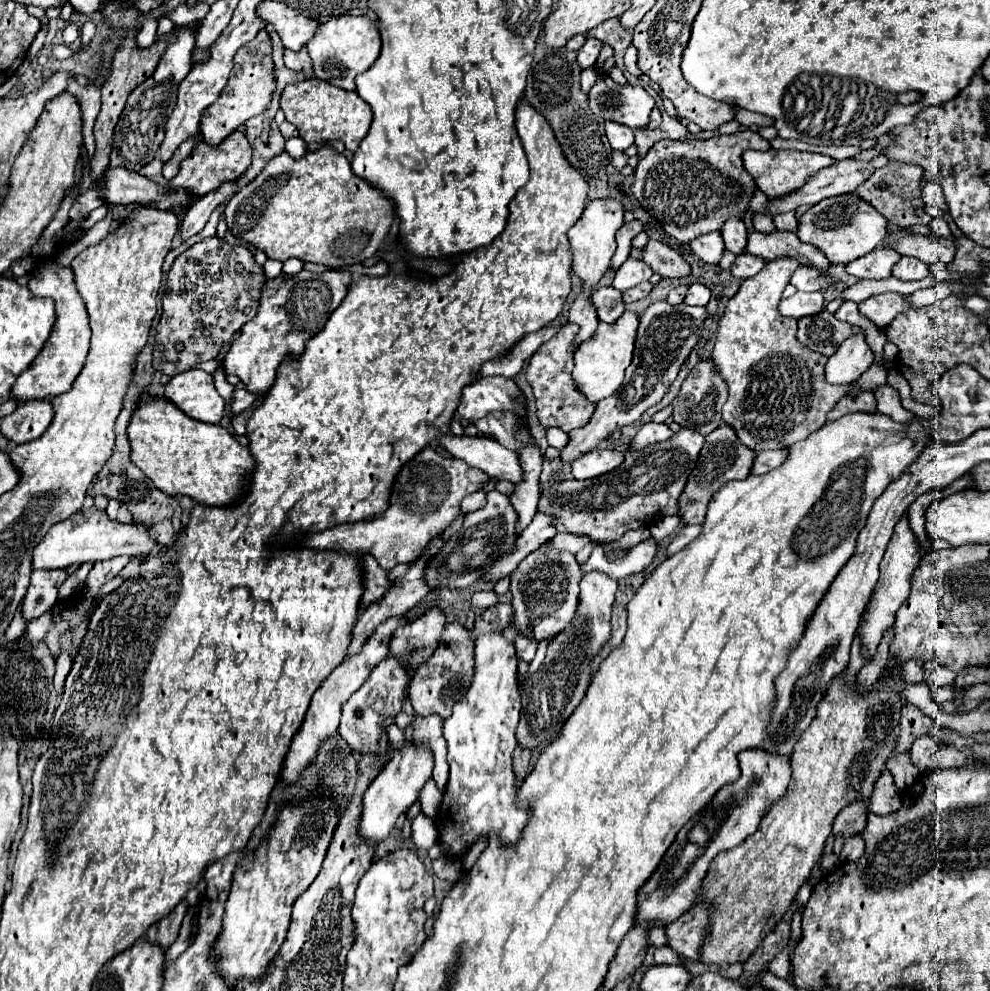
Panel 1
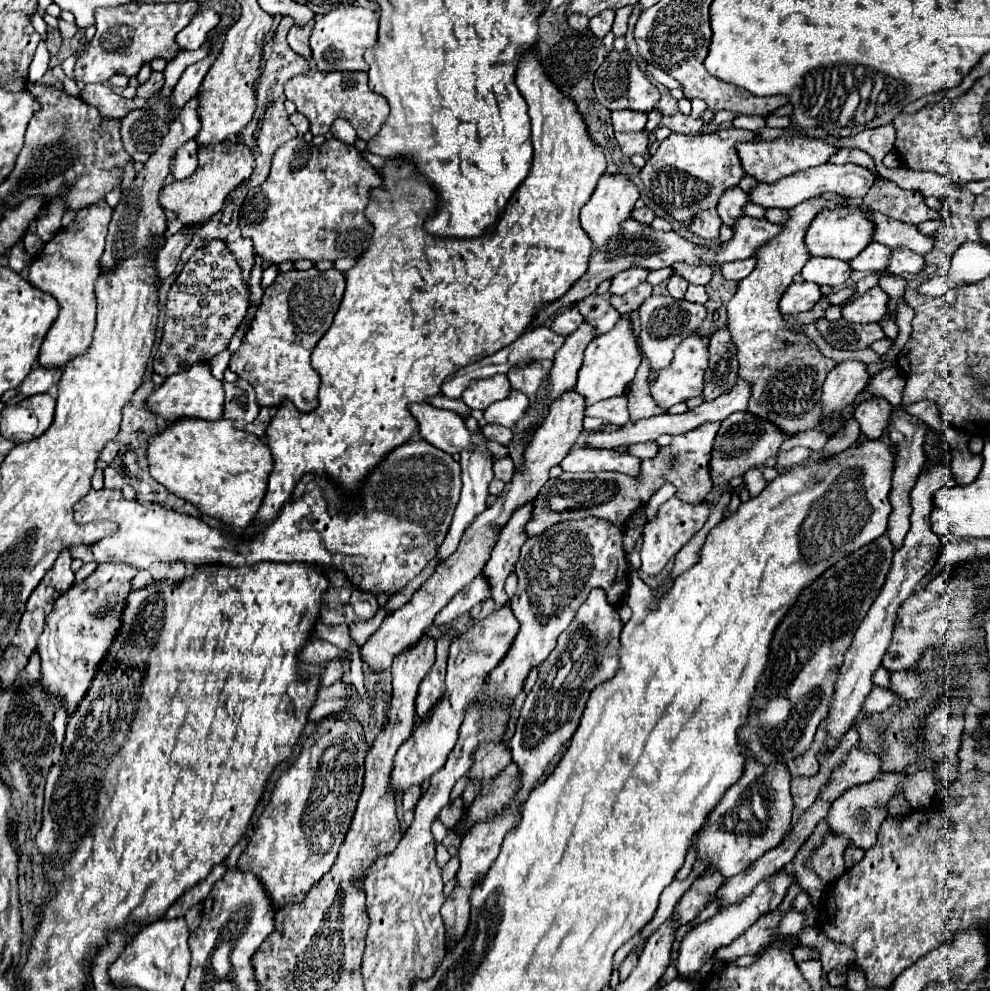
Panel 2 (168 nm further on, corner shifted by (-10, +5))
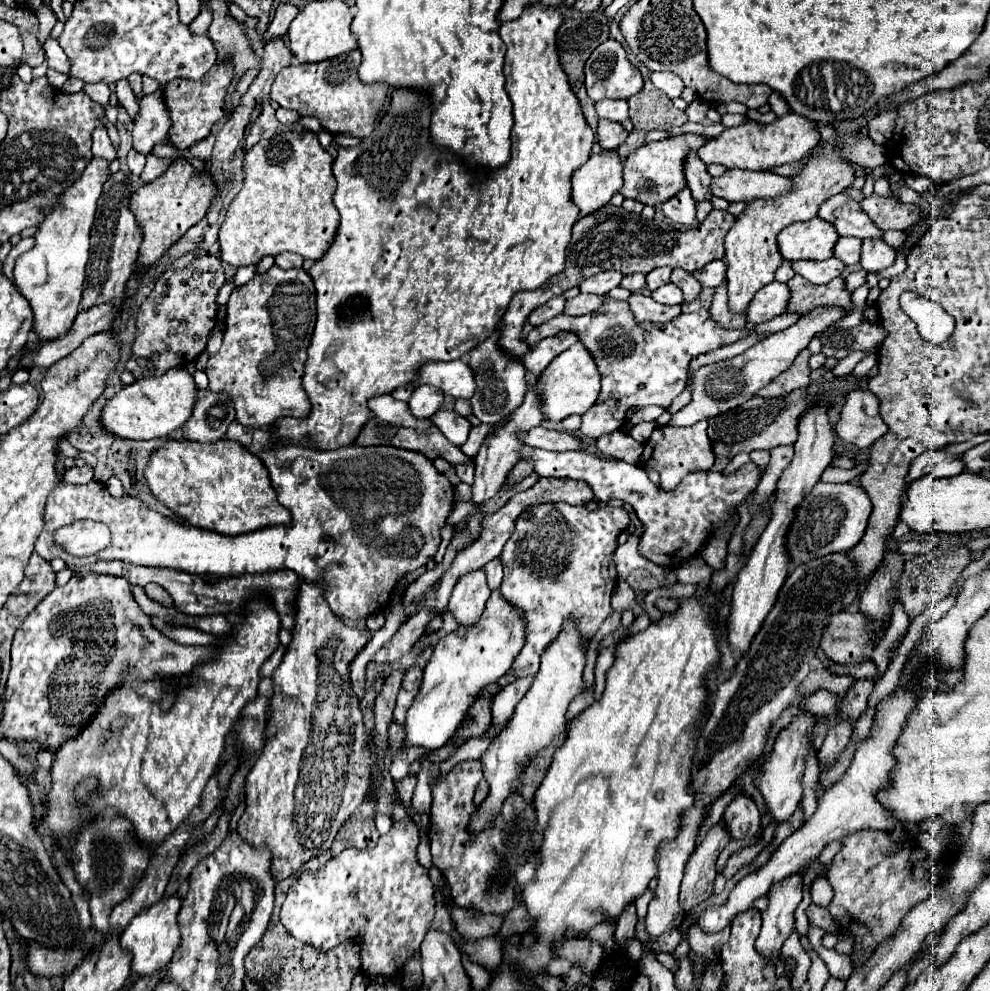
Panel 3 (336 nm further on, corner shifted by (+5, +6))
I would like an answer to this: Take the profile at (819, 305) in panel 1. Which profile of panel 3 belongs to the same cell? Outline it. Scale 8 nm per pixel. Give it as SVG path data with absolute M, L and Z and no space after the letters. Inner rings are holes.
M772 281L768 285L764 285L756 297L752 299L746 319L752 323L764 323L774 319L776 315L786 313L788 307L788 285L780 283L780 281Z

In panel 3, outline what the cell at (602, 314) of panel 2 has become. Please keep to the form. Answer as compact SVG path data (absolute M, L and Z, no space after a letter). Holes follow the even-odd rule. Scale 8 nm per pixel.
M560 331L554 339L544 339L538 345L534 345L530 353L524 357L524 367L528 369L528 373L540 375L552 363L554 357L558 357L562 351L572 347L576 341L578 339L574 337L574 333Z

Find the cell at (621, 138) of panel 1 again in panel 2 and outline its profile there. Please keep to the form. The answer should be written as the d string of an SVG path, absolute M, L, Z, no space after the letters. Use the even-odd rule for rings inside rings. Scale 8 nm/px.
M615 110L611 112L611 120L613 120L615 132L637 132L645 128L647 114L641 114L635 110Z

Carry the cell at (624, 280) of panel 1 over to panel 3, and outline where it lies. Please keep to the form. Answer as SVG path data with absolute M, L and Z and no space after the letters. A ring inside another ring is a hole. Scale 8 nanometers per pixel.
M602 271L596 273L592 277L588 277L586 281L580 283L580 291L582 293L596 293L596 295L606 295L612 287L618 287L622 281L622 273L616 271Z

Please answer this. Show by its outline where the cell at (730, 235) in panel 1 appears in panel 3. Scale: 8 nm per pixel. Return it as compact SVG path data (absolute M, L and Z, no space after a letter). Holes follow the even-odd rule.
M690 153L686 159L686 179L688 179L688 189L692 191L692 197L696 201L712 199L712 193L708 193L708 185L712 181L712 177L706 171L706 163L700 161L700 157L696 153Z

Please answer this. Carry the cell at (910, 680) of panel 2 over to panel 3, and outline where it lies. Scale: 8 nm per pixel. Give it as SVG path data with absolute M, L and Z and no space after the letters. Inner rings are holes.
M874 679L856 681L844 697L844 705L840 709L840 715L848 715L850 719L858 719L868 707L868 697L870 697L874 685L876 685Z

